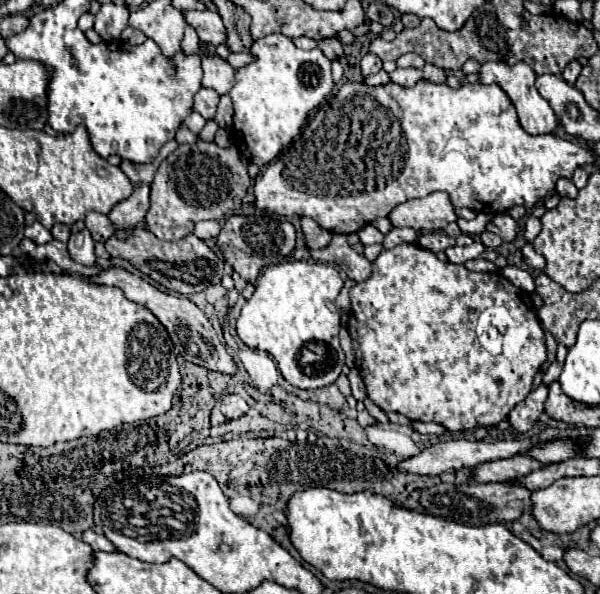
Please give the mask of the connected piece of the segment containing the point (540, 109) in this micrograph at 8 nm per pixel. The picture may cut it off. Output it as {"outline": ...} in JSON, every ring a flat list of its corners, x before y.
{"outline":[[490,61,490,63,484,63,478,71,480,75,480,83,484,85,490,85,490,83,496,83,500,85,500,89,510,97,512,105,516,107,516,113,518,113,518,121,522,125,522,129,530,135,544,135,544,133,552,133,558,125,558,119,550,107,550,103,536,91,534,87,534,81,536,81,536,73,532,71,530,65,526,65,524,61,516,63,516,65,508,65,508,63,502,63,502,61]]}

